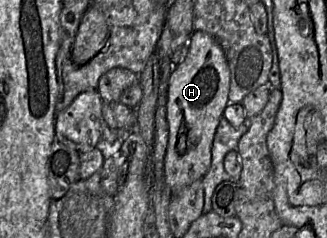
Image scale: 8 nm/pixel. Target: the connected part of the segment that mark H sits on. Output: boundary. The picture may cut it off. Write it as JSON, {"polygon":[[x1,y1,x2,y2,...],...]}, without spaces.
{"polygon":[[193,31,188,52,169,79,166,104,168,145,164,158,164,178,172,192,202,179,211,165,212,143,228,101,230,70,225,54,206,32]]}

